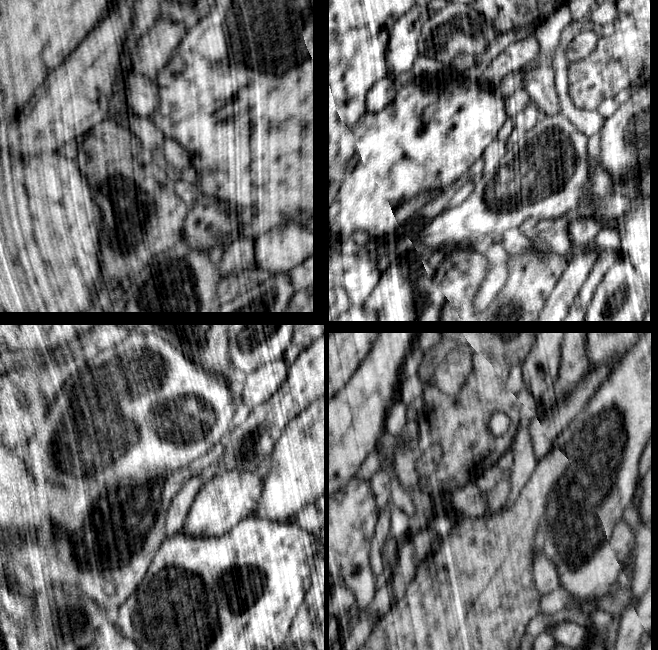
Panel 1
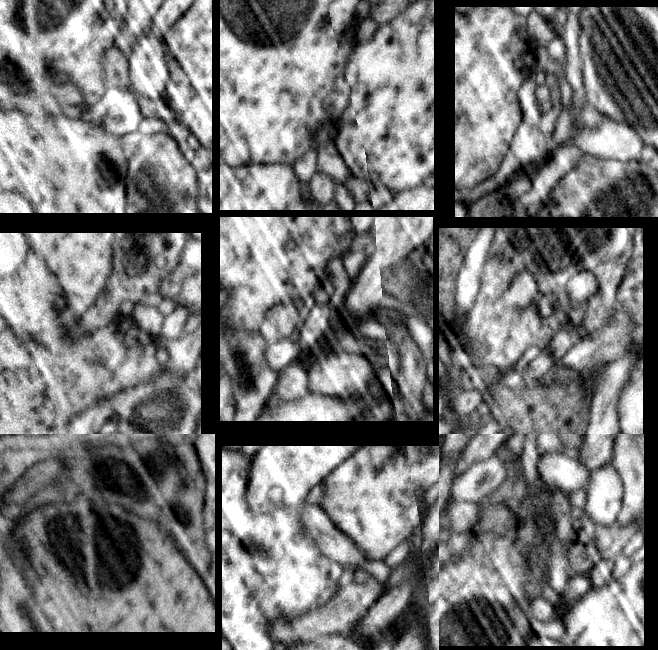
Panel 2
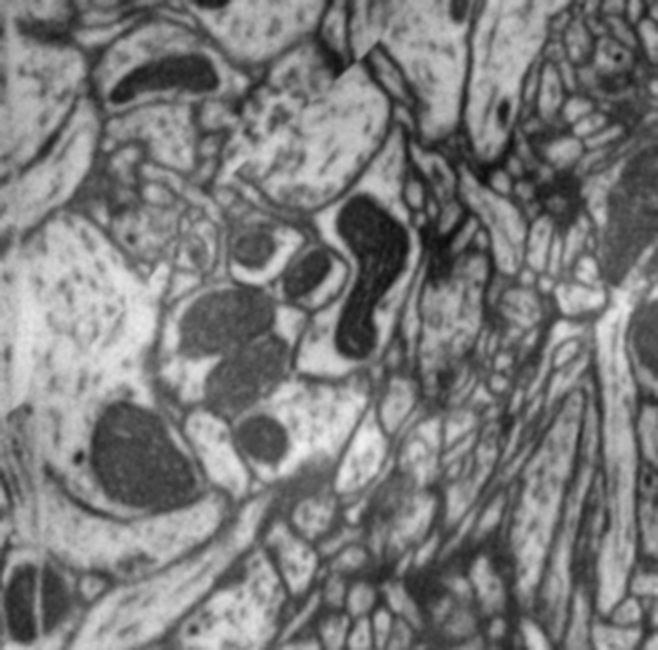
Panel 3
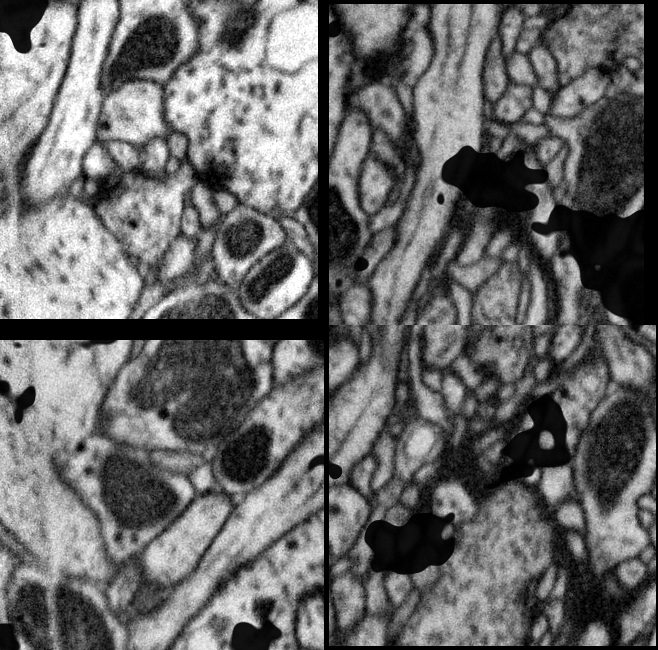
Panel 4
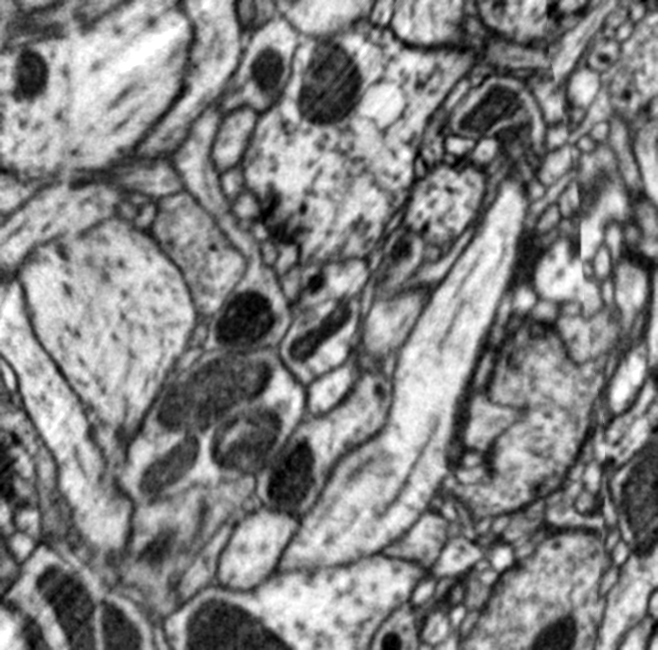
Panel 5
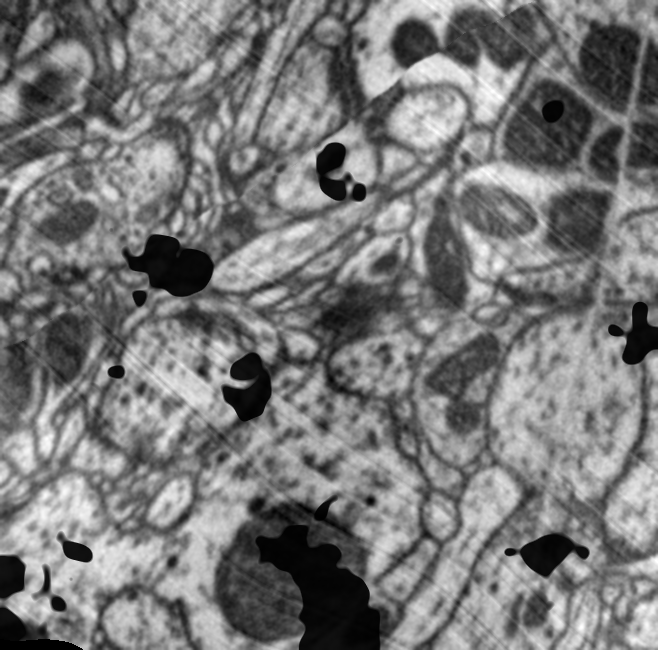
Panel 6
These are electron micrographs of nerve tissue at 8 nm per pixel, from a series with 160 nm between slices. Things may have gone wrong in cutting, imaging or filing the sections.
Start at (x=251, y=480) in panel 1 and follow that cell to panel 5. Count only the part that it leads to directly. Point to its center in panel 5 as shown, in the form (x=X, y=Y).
(x=257, y=547)

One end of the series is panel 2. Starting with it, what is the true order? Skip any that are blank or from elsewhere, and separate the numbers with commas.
2, 6, 1, 5, 4, 3

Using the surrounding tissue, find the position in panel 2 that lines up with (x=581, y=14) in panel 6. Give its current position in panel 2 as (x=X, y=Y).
(x=160, y=596)

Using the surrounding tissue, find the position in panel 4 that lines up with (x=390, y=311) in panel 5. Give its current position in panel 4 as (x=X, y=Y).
(x=336, y=271)

